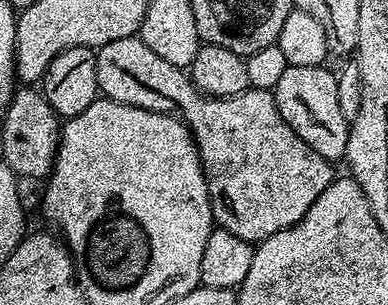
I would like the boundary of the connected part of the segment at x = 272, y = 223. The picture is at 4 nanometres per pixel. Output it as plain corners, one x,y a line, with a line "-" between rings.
138,35
116,39
97,50
96,79
103,98
141,109
154,109
158,113
180,111
198,145
217,228
232,231
232,235
240,235
240,239
257,243
268,239
268,235
276,235
276,231
291,229
304,219
308,207
312,207
312,203
316,203
334,182
335,166
326,161
324,155
316,155
316,151
312,151
312,147
284,123
284,115
280,115
271,90
248,88
231,97
208,97
195,87
186,69
164,63
164,59
160,59
160,55
145,45

